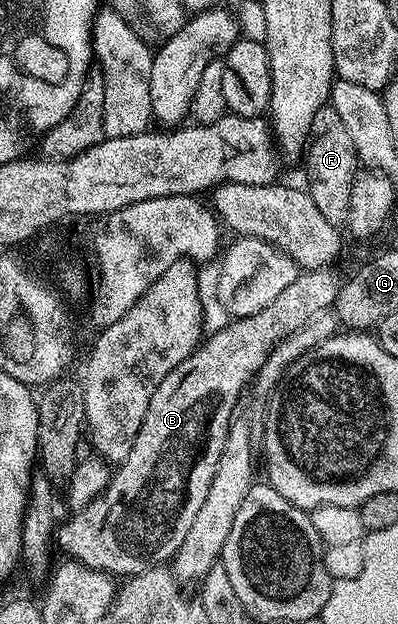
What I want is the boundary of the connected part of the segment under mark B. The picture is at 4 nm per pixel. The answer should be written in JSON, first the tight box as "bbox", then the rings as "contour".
{"bbox":[55,267,343,579],"contour":[[[330,267],[298,272],[295,283],[288,285],[275,303],[263,307],[263,311],[254,317],[239,317],[230,320],[222,329],[212,330],[189,357],[170,371],[151,397],[131,453],[112,470],[108,487],[90,505],[76,510],[70,521],[60,522],[55,545],[66,553],[66,558],[114,578],[128,579],[148,569],[164,566],[176,556],[207,496],[219,455],[225,446],[229,423],[235,417],[233,408],[237,405],[237,396],[250,388],[261,364],[283,338],[291,335],[291,331],[299,331],[311,315],[317,315],[336,302],[343,277],[335,270]]]}

